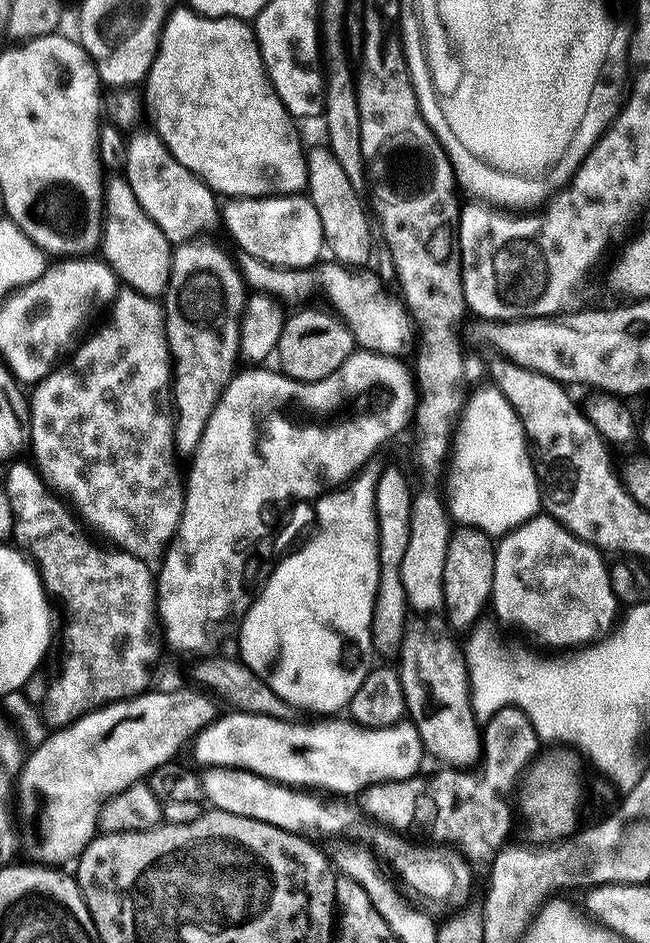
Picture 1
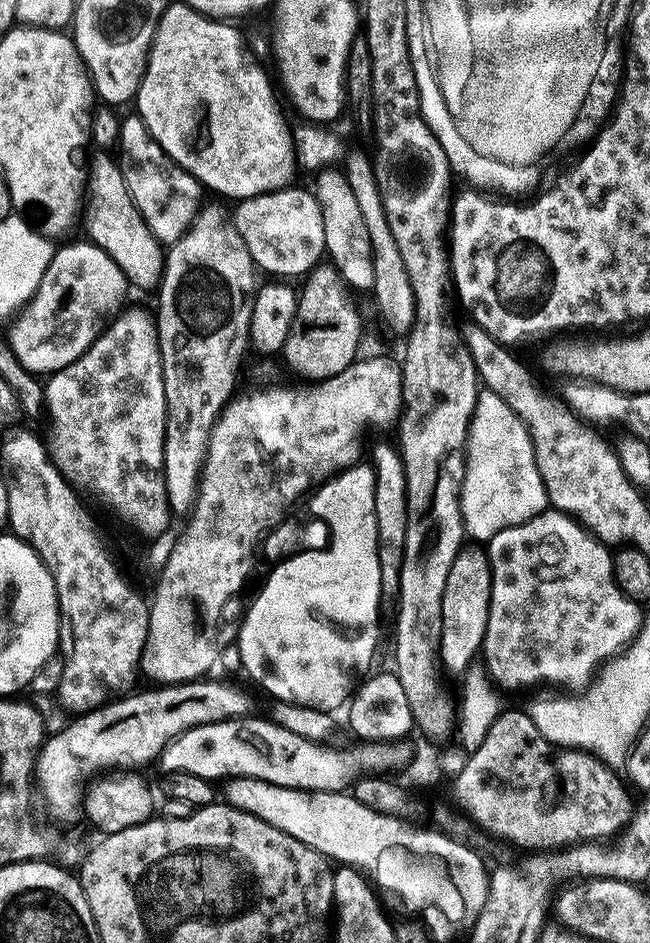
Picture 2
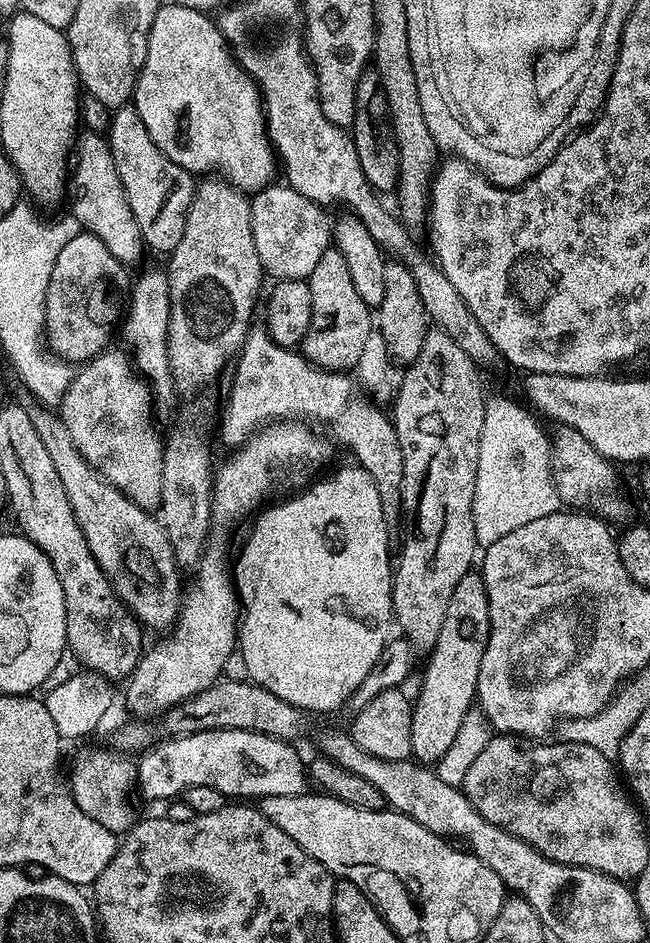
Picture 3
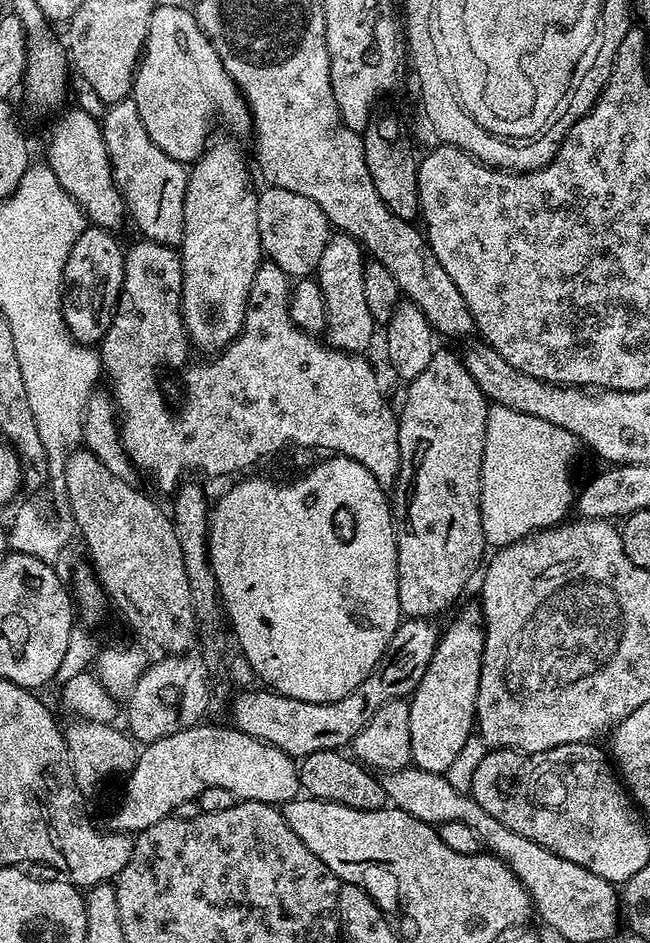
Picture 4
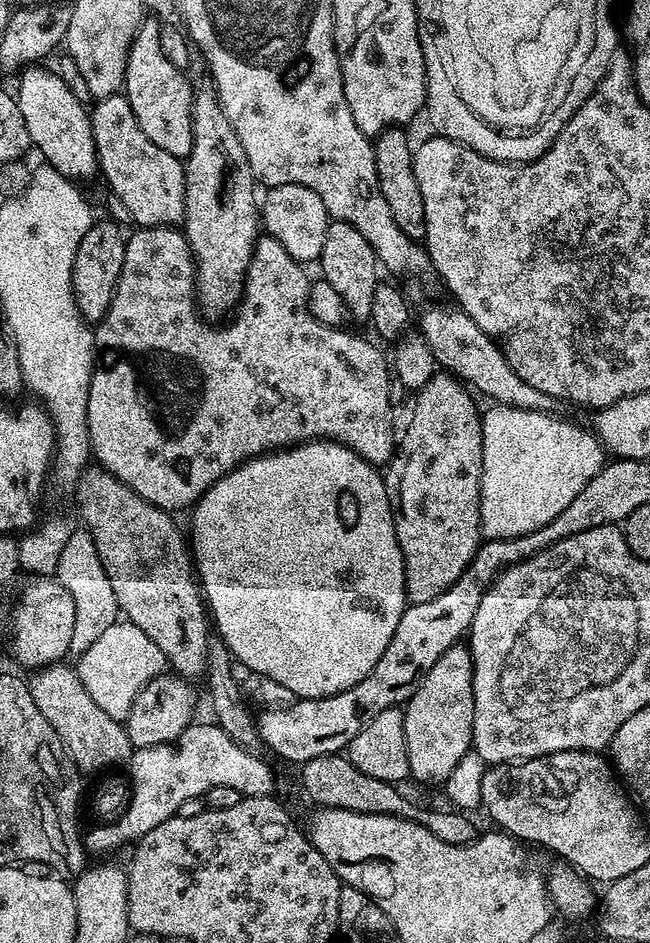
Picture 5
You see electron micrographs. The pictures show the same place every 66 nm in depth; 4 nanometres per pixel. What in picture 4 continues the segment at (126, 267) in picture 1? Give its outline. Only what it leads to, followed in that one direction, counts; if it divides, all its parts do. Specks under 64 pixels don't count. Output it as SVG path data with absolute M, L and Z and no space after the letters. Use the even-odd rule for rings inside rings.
M77 106L69 112L61 111L52 129L48 132L48 157L46 163L54 170L54 178L78 202L85 217L97 228L116 230L126 220L124 197L117 185L116 174L112 171L110 154L106 150L106 138L99 119L89 116Z

